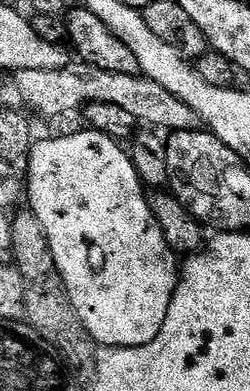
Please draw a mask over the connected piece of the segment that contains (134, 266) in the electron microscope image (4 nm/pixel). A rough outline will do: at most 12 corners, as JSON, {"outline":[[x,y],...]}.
{"outline":[[34,141],[27,206],[98,347],[151,344],[179,258],[122,143]]}

